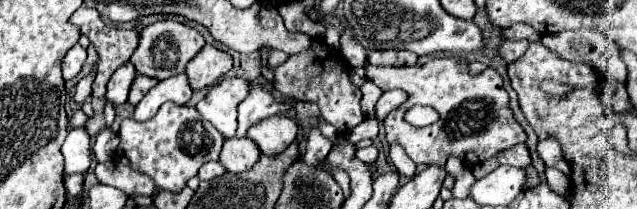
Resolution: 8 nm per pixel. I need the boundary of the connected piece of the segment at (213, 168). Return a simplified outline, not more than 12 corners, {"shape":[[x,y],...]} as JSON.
{"shape":[[211,161],[199,169],[197,177],[203,181],[225,173],[219,161]]}

